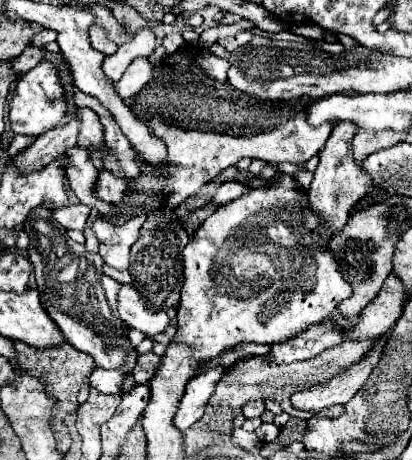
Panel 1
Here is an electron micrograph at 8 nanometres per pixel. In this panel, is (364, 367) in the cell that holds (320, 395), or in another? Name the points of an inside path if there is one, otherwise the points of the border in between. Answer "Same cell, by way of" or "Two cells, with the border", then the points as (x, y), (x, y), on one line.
Same cell, by way of (343, 386)

